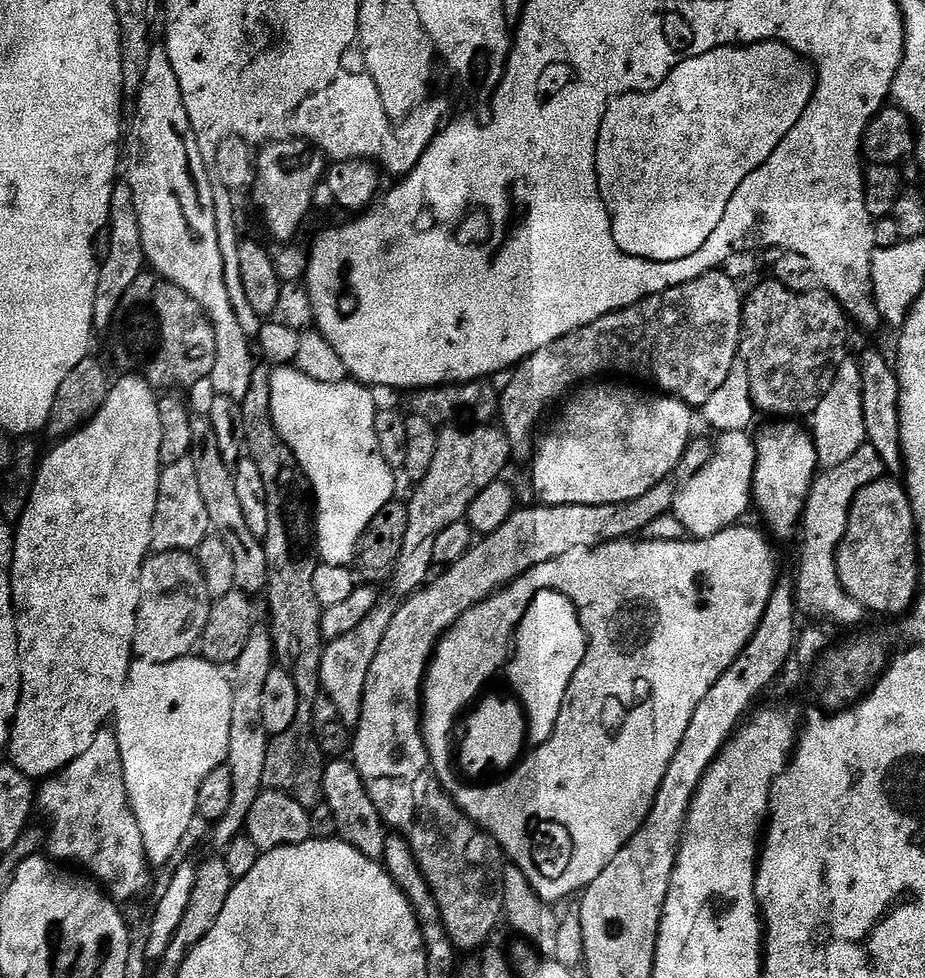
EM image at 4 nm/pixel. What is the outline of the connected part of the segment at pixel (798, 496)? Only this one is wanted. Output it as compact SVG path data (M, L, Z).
M780 418L775 422L768 422L768 425L754 436L756 465L752 478L752 504L764 519L763 527L777 541L788 540L792 535L797 535L808 492L818 468L816 442L811 431L800 424L803 423L792 418Z

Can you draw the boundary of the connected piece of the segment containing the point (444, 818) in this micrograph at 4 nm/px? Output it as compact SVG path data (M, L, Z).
M665 482L642 494L642 498L634 498L630 502L621 504L603 504L602 506L545 504L535 506L536 508L517 507L512 516L506 518L502 526L498 526L498 530L487 533L481 539L484 540L481 544L480 541L473 543L469 552L462 558L458 558L458 562L447 565L441 571L444 573L437 580L429 579L424 587L419 588L401 603L404 604L401 608L397 607L393 611L390 626L386 626L386 634L382 634L382 642L366 674L360 721L356 723L350 736L350 759L355 764L364 783L366 794L370 802L374 802L381 820L410 846L434 894L434 902L438 902L438 910L442 914L446 934L457 949L483 949L491 941L488 939L491 938L496 923L501 923L504 911L502 863L500 864L502 853L499 844L453 802L451 796L440 785L440 781L436 779L436 773L432 771L432 760L428 756L428 748L424 745L421 712L424 678L428 675L432 653L440 637L456 624L456 619L463 612L470 610L474 604L480 604L493 592L499 592L505 584L510 584L522 574L526 574L526 570L542 562L550 562L570 550L596 548L612 540L632 538L643 533L640 532L643 528L650 527L655 520L663 521L673 511L677 491L677 485Z

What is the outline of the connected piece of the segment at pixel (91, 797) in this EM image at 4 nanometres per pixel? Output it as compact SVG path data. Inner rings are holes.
M101 730L94 734L94 742L90 742L74 762L41 784L44 785L38 788L38 808L48 815L52 823L48 836L46 832L47 855L53 861L83 870L113 900L134 899L148 884L150 865L144 853L138 820L134 818L134 810L128 801L122 774L122 754L118 750L115 731Z

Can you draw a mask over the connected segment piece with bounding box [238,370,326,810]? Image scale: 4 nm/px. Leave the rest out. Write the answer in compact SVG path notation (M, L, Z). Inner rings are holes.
M253 371L252 381L246 390L244 400L238 404L238 424L244 427L244 440L248 443L247 459L258 470L260 481L264 487L266 498L266 534L262 537L266 562L268 563L268 608L272 611L272 624L270 631L274 645L274 656L279 667L291 672L294 678L294 686L298 686L300 701L298 702L298 714L294 718L292 728L282 734L271 737L266 750L266 766L262 770L264 788L269 792L281 792L286 794L294 802L298 802L303 808L312 809L315 804L321 803L324 794L324 765L326 757L312 737L312 702L321 691L320 687L320 654L322 651L322 637L320 635L320 614L322 606L316 600L312 586L314 570L318 563L317 553L314 551L314 504L310 499L310 485L304 479L300 471L296 457L288 449L287 444L281 440L272 424L272 412L270 410L270 386L268 376Z

